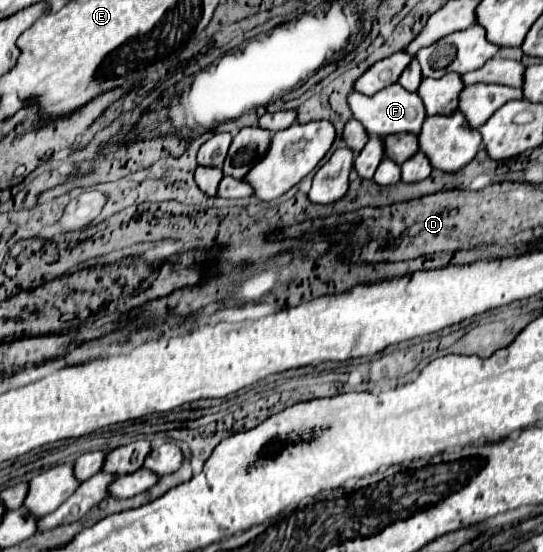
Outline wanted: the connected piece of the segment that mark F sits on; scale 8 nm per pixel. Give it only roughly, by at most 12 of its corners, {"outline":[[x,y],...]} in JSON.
{"outline":[[398,83],[348,97],[370,135],[416,133],[428,117]]}

